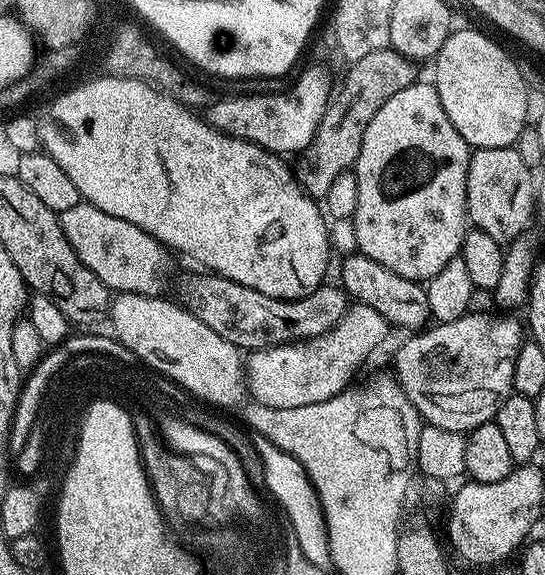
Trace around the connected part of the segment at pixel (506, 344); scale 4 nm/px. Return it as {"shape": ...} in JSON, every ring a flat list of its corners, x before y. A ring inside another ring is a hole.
{"shape":[[469,313,458,317,458,321,436,323,409,334,408,340,397,349,394,378,404,388,406,397,410,397,425,424,467,433,478,425,495,420,502,401,513,394,514,361,526,335,522,327,520,332,512,317,496,314,500,313]]}

